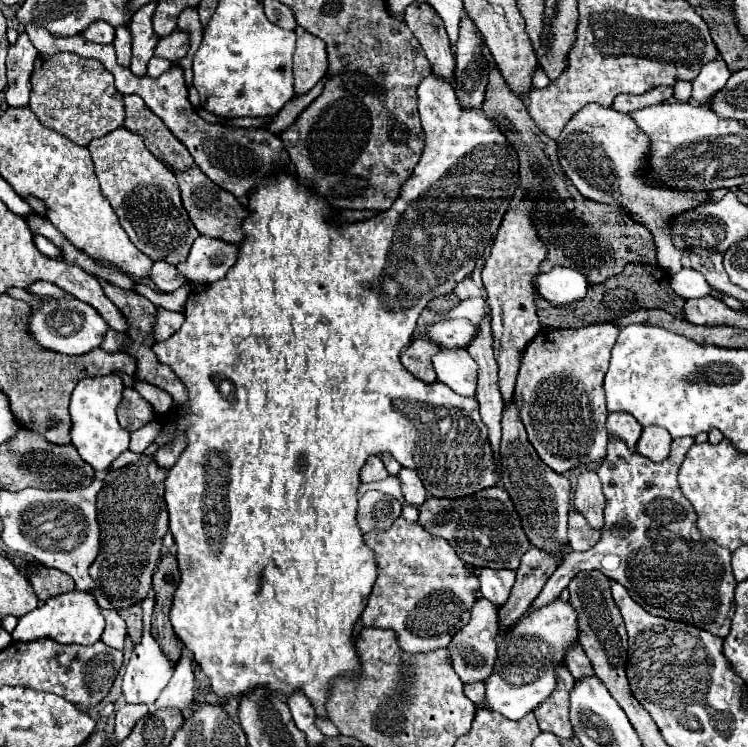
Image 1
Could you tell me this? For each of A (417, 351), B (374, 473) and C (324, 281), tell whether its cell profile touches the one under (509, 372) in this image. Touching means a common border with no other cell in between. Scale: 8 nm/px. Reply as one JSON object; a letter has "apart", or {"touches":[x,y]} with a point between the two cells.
{"A":"apart","B":"apart","C":{"touches":[499,226]}}

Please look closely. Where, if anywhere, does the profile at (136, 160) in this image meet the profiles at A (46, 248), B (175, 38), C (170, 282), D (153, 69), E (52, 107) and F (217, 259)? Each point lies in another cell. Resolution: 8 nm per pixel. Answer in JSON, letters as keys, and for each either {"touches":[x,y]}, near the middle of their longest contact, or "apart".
{"A":"apart","B":"apart","C":{"touches":[165,262]},"D":"apart","E":{"touches":[104,135]},"F":{"touches":[189,250]}}

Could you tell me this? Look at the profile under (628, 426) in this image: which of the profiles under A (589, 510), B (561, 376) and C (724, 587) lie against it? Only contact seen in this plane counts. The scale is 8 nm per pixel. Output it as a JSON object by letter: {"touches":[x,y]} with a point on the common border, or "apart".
{"A":"apart","B":{"touches":[606,427]},"C":{"touches":[623,443]}}

